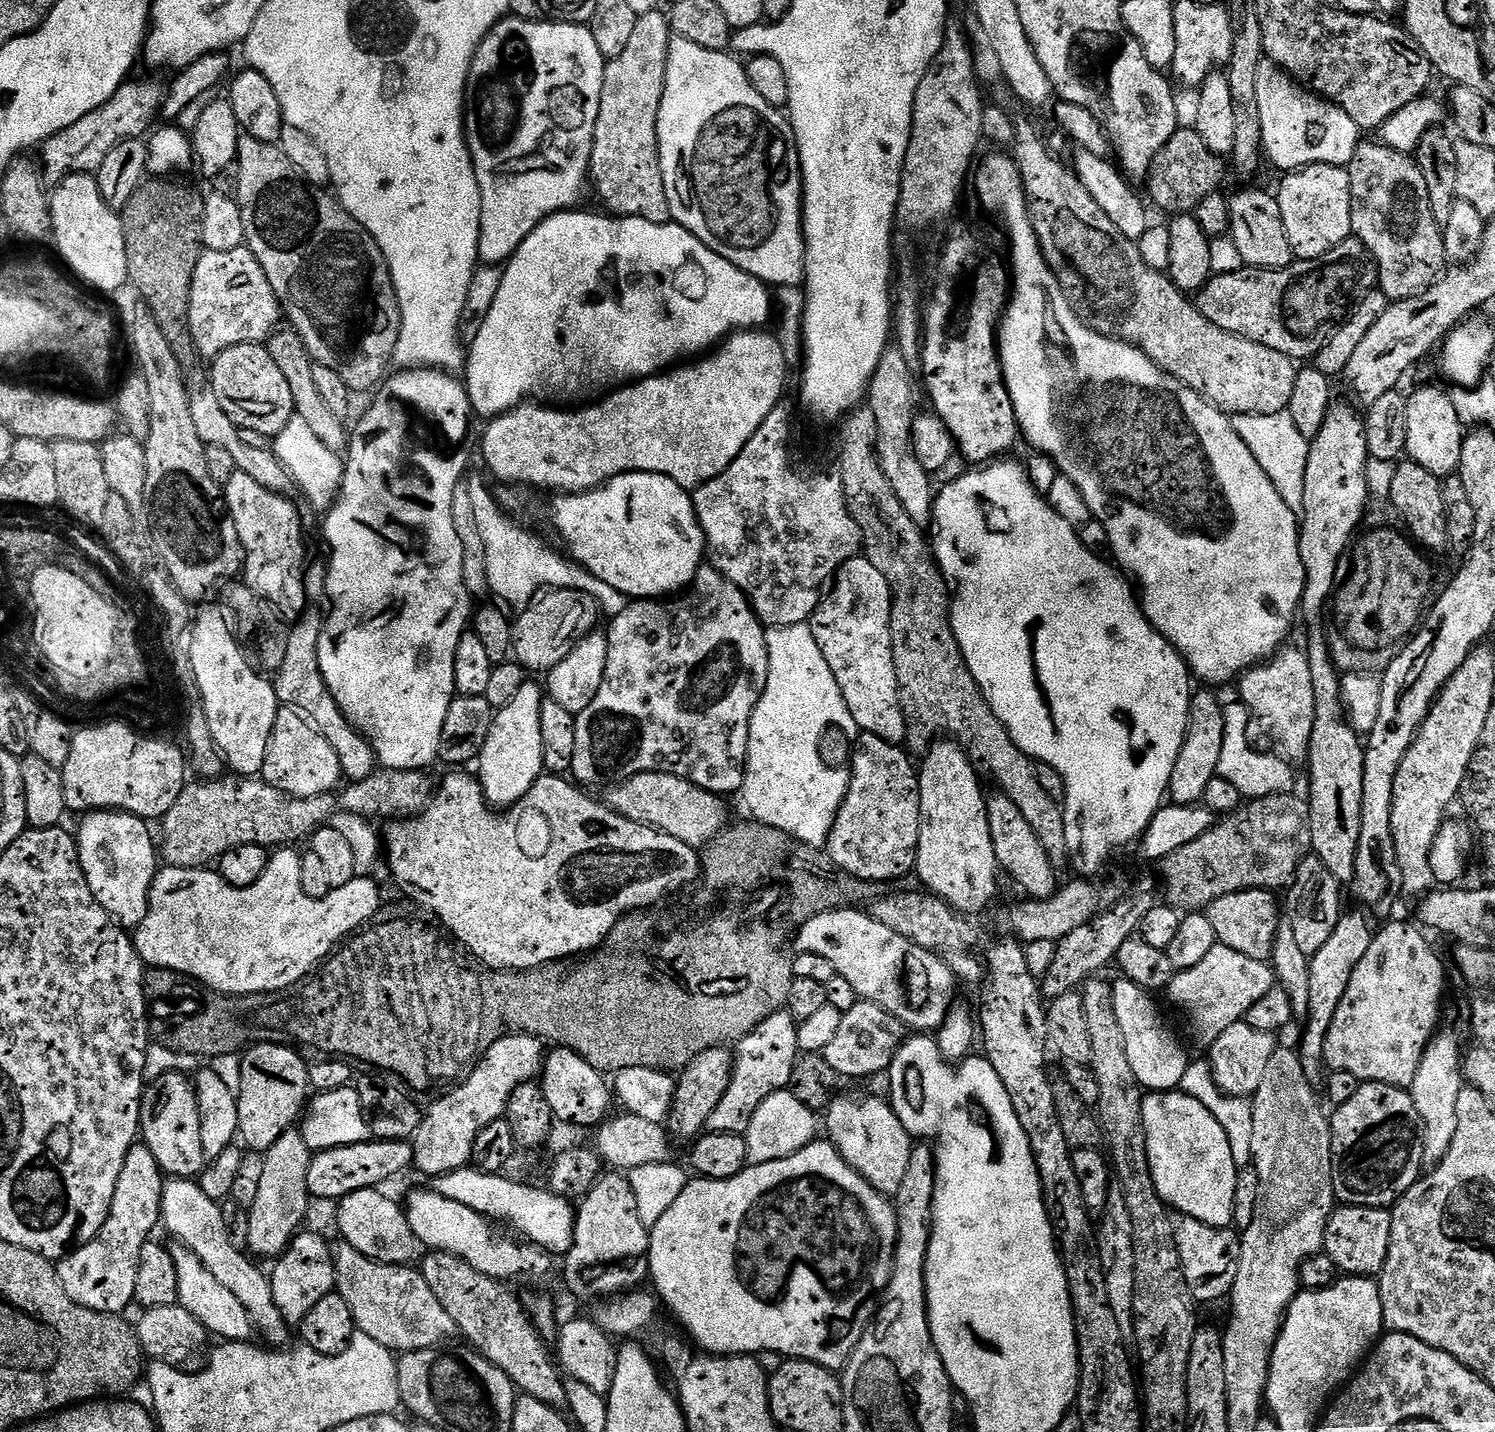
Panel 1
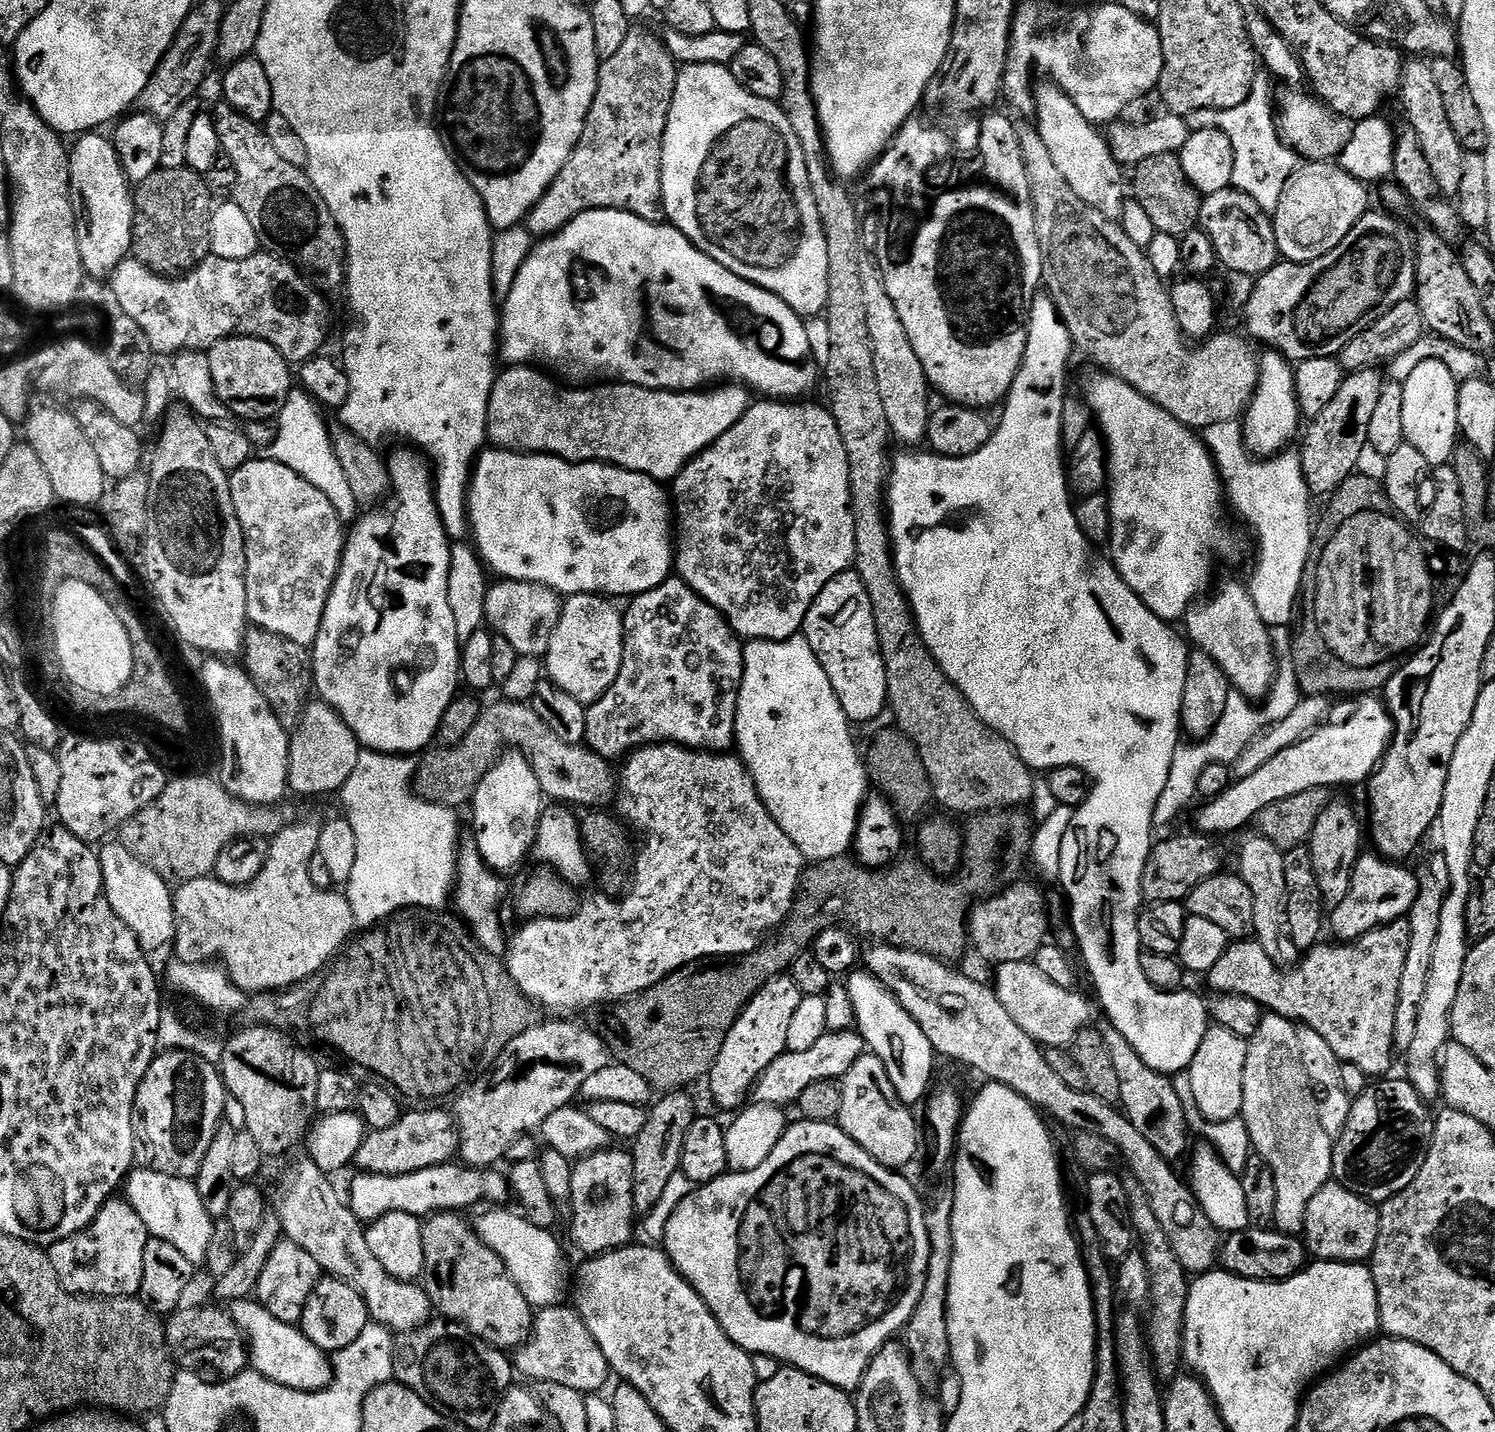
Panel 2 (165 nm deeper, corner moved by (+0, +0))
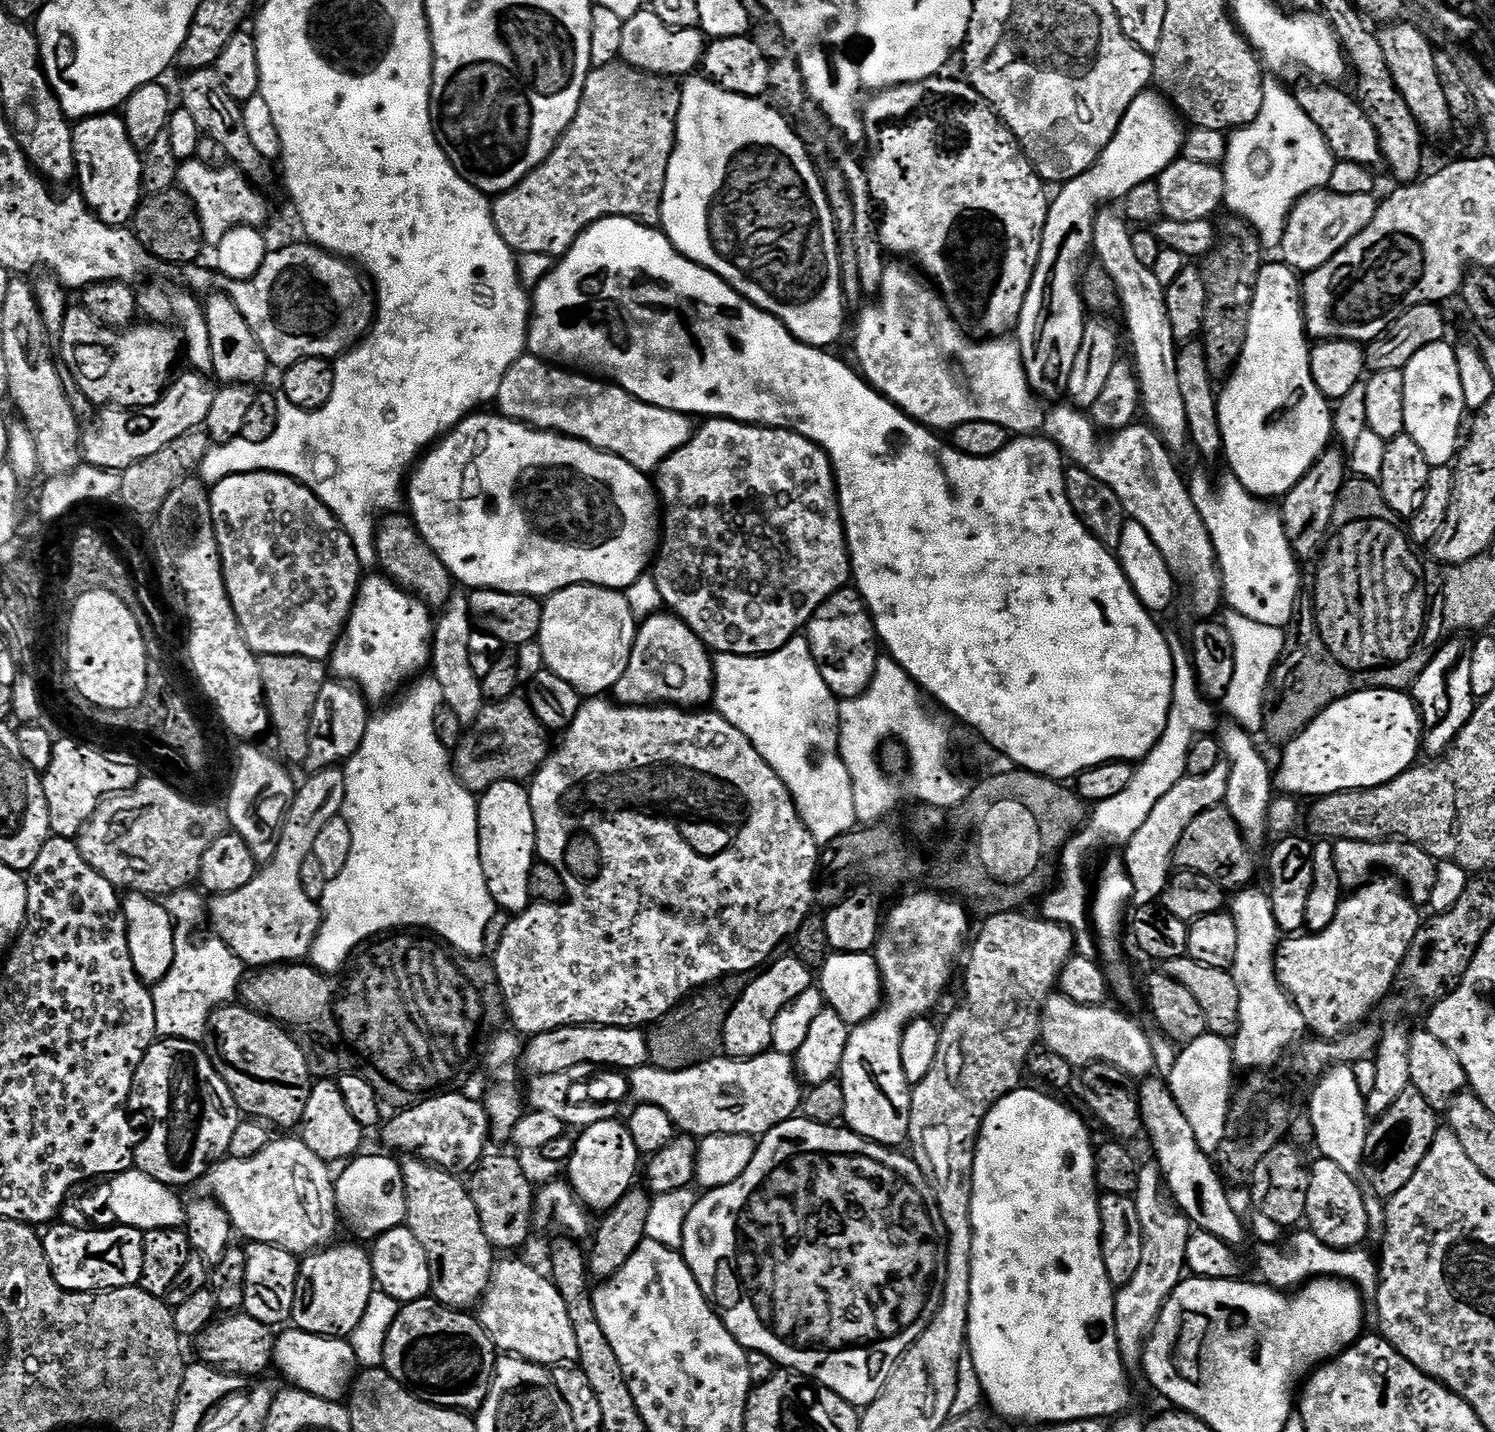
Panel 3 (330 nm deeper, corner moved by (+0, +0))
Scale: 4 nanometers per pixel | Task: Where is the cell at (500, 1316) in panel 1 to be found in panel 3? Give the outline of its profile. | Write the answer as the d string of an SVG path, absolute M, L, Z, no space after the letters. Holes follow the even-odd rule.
M407 1157L401 1163L401 1168L407 1200L405 1223L426 1253L431 1274L431 1297L456 1311L473 1309L488 1290L489 1282L492 1280L492 1271L496 1265L496 1257L494 1258L496 1252L484 1234L469 1187L464 1182L461 1183L458 1180L460 1178L451 1171L417 1157Z

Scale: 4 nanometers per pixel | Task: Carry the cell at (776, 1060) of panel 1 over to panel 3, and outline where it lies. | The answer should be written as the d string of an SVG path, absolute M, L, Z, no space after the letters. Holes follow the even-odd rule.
M788 954L781 960L773 959L763 971L753 975L749 980L752 981L749 984L747 981L743 985L740 999L732 1005L730 1018L726 1018L724 1027L723 1051L737 1060L749 1060L751 1056L761 1056L772 1048L772 1031L778 1014L783 1008L790 1006L790 1002L794 1002L798 994L813 987L814 972L795 954Z

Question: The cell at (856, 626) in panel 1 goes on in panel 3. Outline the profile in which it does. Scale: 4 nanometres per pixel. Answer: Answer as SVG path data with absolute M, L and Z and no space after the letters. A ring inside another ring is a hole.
M845 586L830 598L826 598L826 602L822 602L820 609L808 621L806 639L812 651L814 662L822 674L826 686L830 686L830 690L841 701L861 696L870 686L870 682L874 678L874 670L878 659L878 651L876 652L876 648L878 649L878 637L876 626L872 623L872 615L868 612L868 607L864 605L864 600L855 587Z

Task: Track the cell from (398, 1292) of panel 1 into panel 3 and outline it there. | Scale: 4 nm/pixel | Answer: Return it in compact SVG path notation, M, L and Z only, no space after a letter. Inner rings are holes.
M293 1138L293 1140L273 1139L260 1153L254 1155L252 1158L246 1158L245 1160L225 1158L213 1164L212 1167L209 1168L207 1176L205 1176L202 1181L202 1187L208 1191L205 1193L207 1193L211 1199L221 1204L226 1210L226 1214L229 1216L229 1222L232 1224L233 1229L235 1229L239 1235L241 1232L246 1238L245 1241L254 1244L273 1244L293 1254L307 1254L321 1248L329 1247L329 1245L337 1239L336 1226L338 1227L338 1215L335 1202L335 1183L333 1173L328 1173L328 1168L329 1165L326 1161L322 1158L318 1158L318 1154L314 1154L314 1150L310 1150L310 1146L306 1146L303 1140L299 1138Z

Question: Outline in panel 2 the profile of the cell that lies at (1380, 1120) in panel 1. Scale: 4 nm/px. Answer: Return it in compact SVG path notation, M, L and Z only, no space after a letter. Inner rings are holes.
M1407 1078L1392 1079L1373 1083L1352 1100L1349 1120L1332 1145L1332 1180L1377 1206L1418 1178L1432 1141L1434 1116L1428 1113L1429 1105Z

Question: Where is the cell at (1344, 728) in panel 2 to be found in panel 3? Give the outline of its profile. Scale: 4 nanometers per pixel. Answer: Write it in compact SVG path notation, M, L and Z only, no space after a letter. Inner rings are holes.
M1365 688L1362 692L1352 692L1346 698L1326 706L1306 730L1302 730L1293 740L1283 745L1284 757L1280 769L1274 772L1274 788L1277 793L1301 798L1319 798L1353 792L1363 788L1377 788L1394 778L1398 778L1417 763L1416 755L1422 752L1422 721L1415 699L1407 691L1395 688Z

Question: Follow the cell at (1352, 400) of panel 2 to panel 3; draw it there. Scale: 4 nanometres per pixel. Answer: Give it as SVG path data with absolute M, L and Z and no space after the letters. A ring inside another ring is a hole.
M1329 447L1328 451L1320 455L1308 473L1282 497L1284 527L1288 530L1288 539L1292 541L1297 557L1304 558L1310 555L1312 540L1319 541L1326 536L1334 515L1335 503L1338 501L1339 492L1343 490L1349 472L1345 453L1339 447Z

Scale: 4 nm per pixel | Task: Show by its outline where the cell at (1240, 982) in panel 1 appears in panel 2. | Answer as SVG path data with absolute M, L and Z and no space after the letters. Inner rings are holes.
M1407 919L1395 920L1394 923L1386 925L1385 928L1375 928L1370 934L1366 934L1362 938L1353 940L1351 942L1321 942L1314 948L1307 949L1306 955L1302 962L1298 963L1291 969L1285 970L1283 967L1274 965L1270 958L1266 956L1262 946L1253 938L1240 938L1235 942L1229 943L1228 949L1222 954L1222 958L1218 958L1218 962L1206 974L1206 980L1214 991L1220 992L1221 997L1226 996L1245 996L1254 1002L1258 1002L1260 1007L1267 1010L1269 1013L1284 1016L1287 1020L1293 1022L1300 1022L1310 1030L1314 1030L1318 1035L1326 1040L1327 1045L1330 1046L1337 1058L1343 1063L1352 1063L1358 1066L1368 1078L1384 1078L1389 1075L1388 1072L1392 1068L1392 1052L1396 1048L1394 1042L1394 1014L1398 1006L1398 982L1402 982L1402 969L1406 966L1406 950L1410 950L1410 926Z

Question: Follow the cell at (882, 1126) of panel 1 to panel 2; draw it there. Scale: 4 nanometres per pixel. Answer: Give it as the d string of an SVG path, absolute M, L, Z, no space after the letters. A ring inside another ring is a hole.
M871 1054L860 1056L858 1062L850 1066L850 1070L843 1076L839 1085L842 1106L838 1123L846 1135L854 1138L854 1142L862 1146L866 1154L870 1154L870 1158L882 1162L882 1166L887 1168L904 1170L916 1156L920 1136L916 1133L916 1120L912 1117L913 1109L893 1099L882 1087L887 1083L888 1075L880 1059Z

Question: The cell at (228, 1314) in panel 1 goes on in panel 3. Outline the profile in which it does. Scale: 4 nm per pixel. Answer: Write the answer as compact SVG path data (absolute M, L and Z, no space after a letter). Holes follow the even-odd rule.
M295 1326L284 1331L288 1330L276 1336L275 1371L280 1371L291 1387L301 1388L323 1400L343 1401L358 1375L358 1361L351 1343L335 1336L315 1336Z

